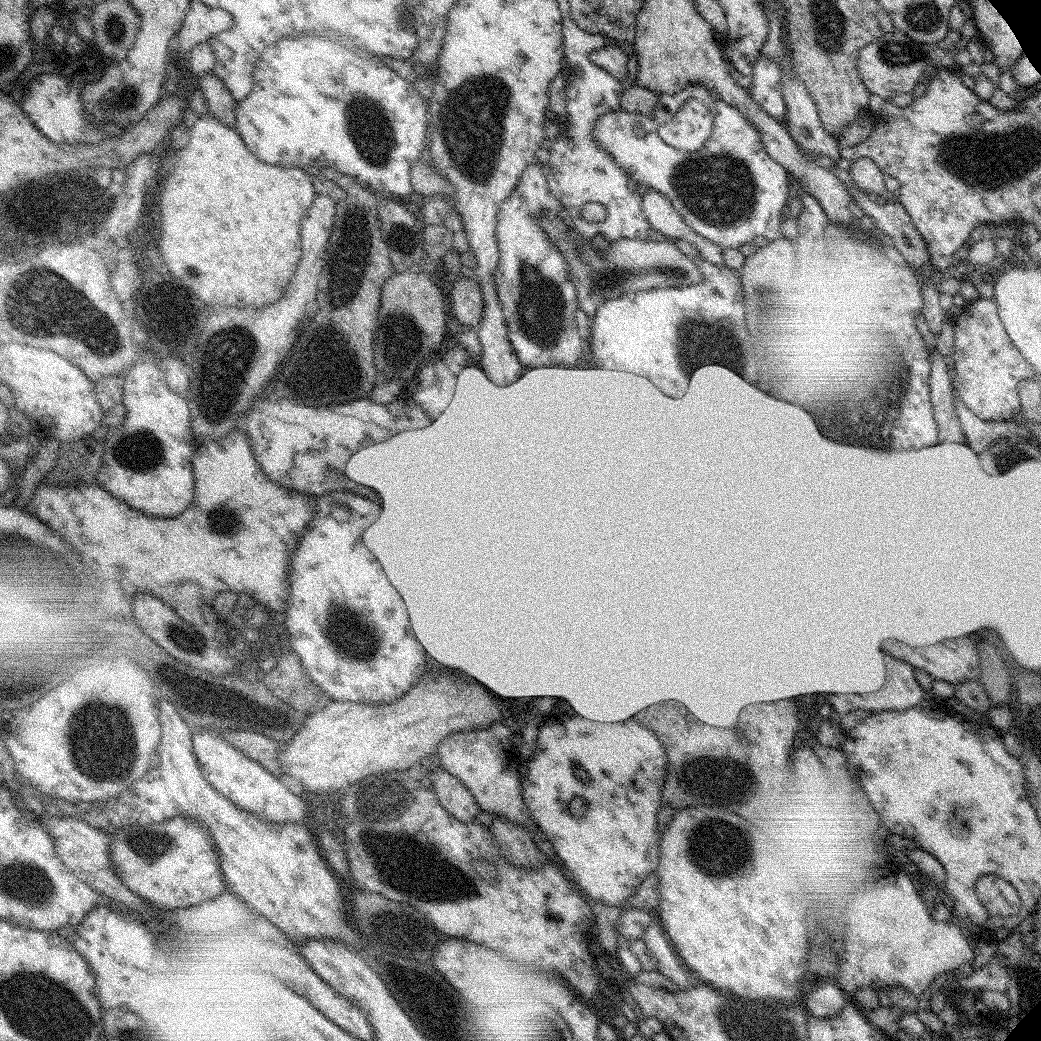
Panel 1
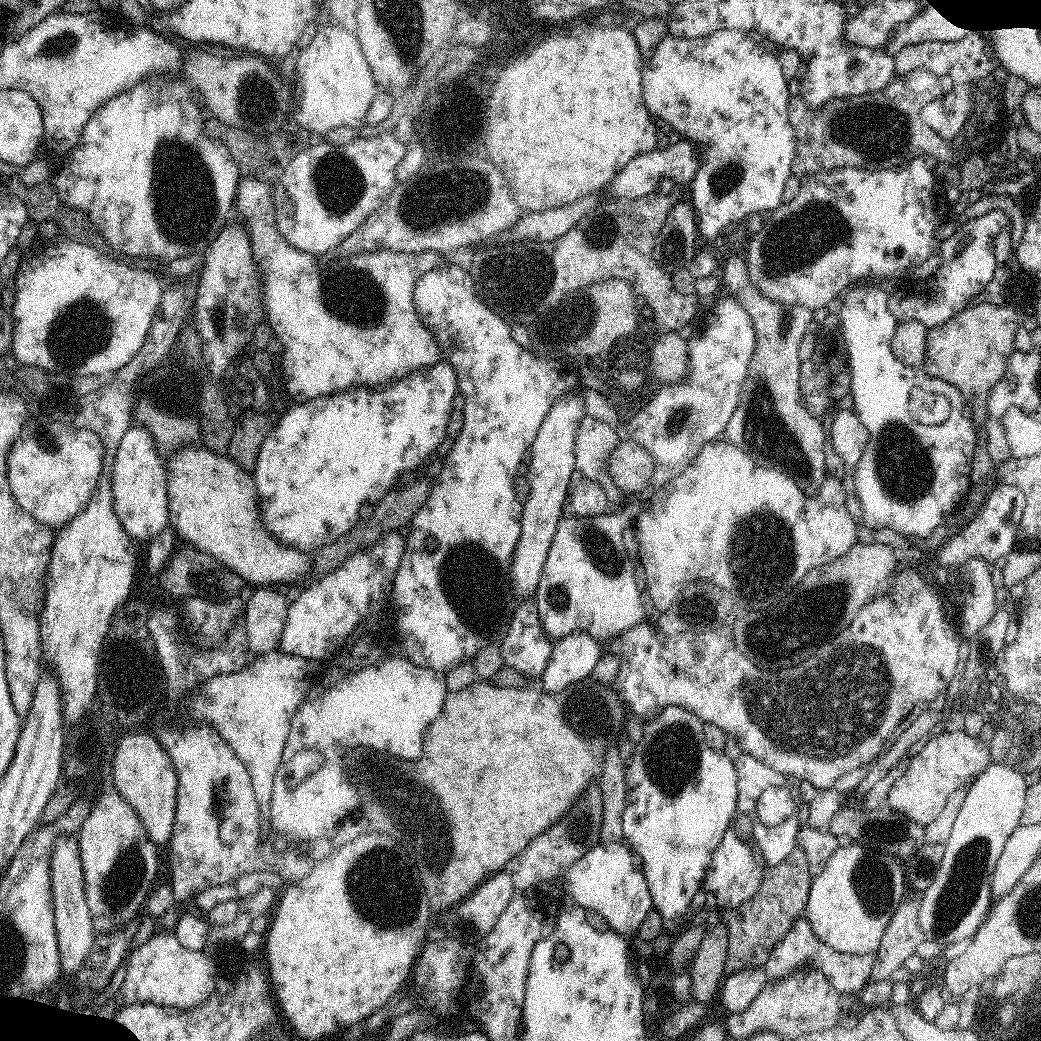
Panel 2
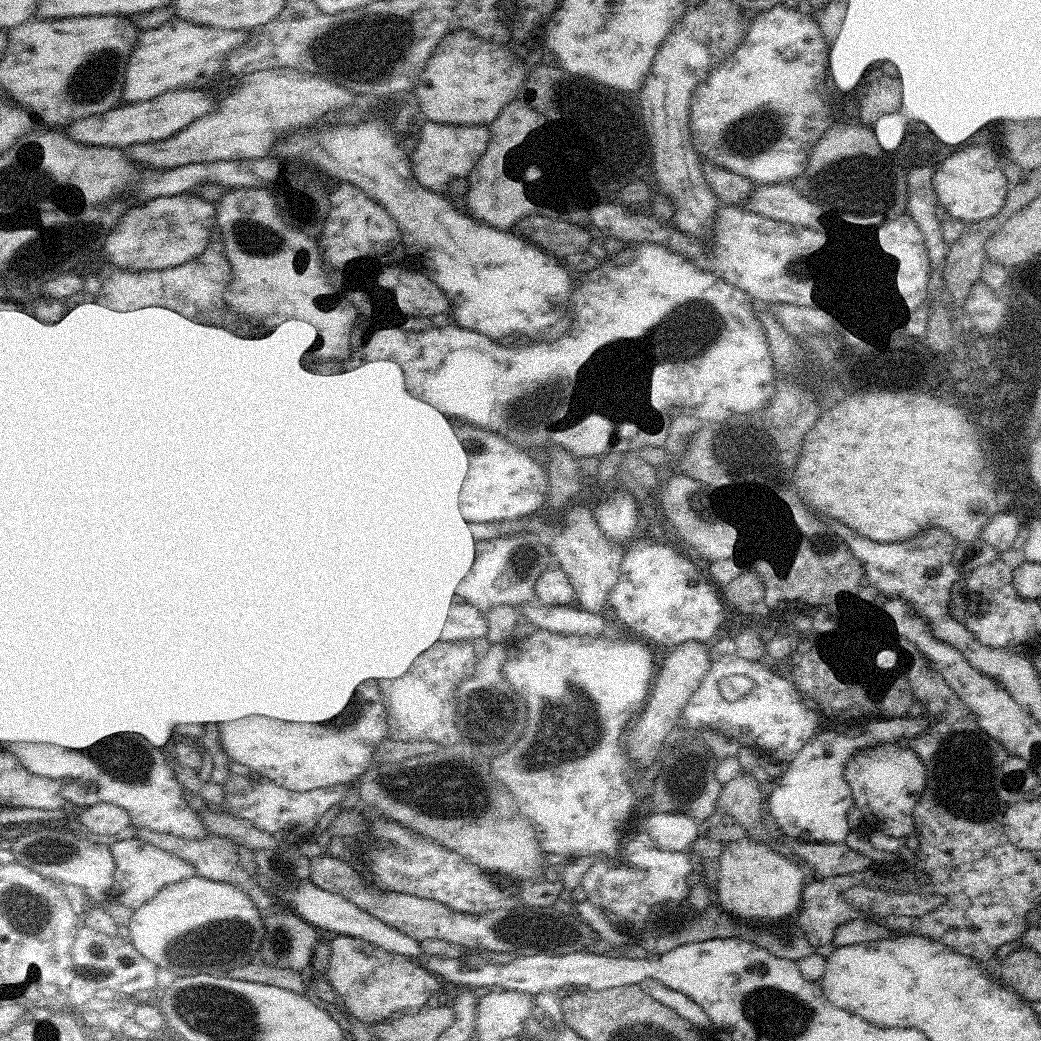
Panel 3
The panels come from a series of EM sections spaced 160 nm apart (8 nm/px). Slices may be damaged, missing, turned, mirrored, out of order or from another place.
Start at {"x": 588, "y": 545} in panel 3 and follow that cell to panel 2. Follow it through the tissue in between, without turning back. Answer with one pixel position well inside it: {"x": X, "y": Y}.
{"x": 629, "y": 463}

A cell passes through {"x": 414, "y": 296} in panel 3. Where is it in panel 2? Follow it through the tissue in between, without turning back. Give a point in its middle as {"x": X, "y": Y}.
{"x": 266, "y": 615}

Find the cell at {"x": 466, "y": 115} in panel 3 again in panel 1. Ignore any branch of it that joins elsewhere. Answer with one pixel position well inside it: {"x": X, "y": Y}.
{"x": 173, "y": 864}

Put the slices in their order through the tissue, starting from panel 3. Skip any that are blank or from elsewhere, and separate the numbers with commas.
3, 2, 1

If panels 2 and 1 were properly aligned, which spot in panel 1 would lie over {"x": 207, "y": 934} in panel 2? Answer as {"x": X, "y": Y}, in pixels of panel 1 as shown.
{"x": 651, "y": 1023}

